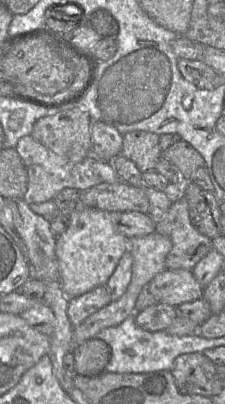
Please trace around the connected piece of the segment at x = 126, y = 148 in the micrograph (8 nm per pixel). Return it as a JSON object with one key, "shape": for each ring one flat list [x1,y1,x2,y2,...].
{"shape":[[134,130,123,135,121,155,133,161,143,173,155,170,163,155,159,146,160,135]]}

